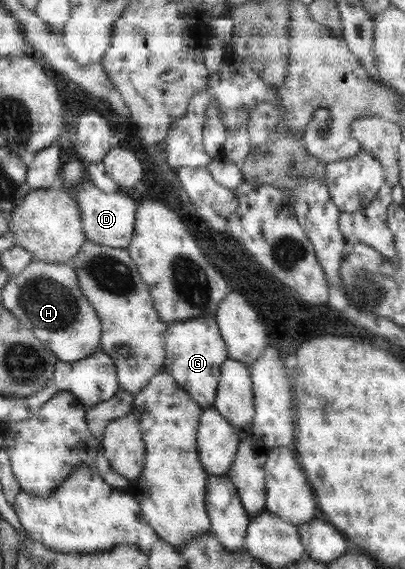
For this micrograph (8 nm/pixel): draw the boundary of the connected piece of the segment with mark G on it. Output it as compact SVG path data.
M198 316L167 324L164 332L166 357L164 368L179 386L201 407L213 406L220 377L221 365L228 359L214 316Z

